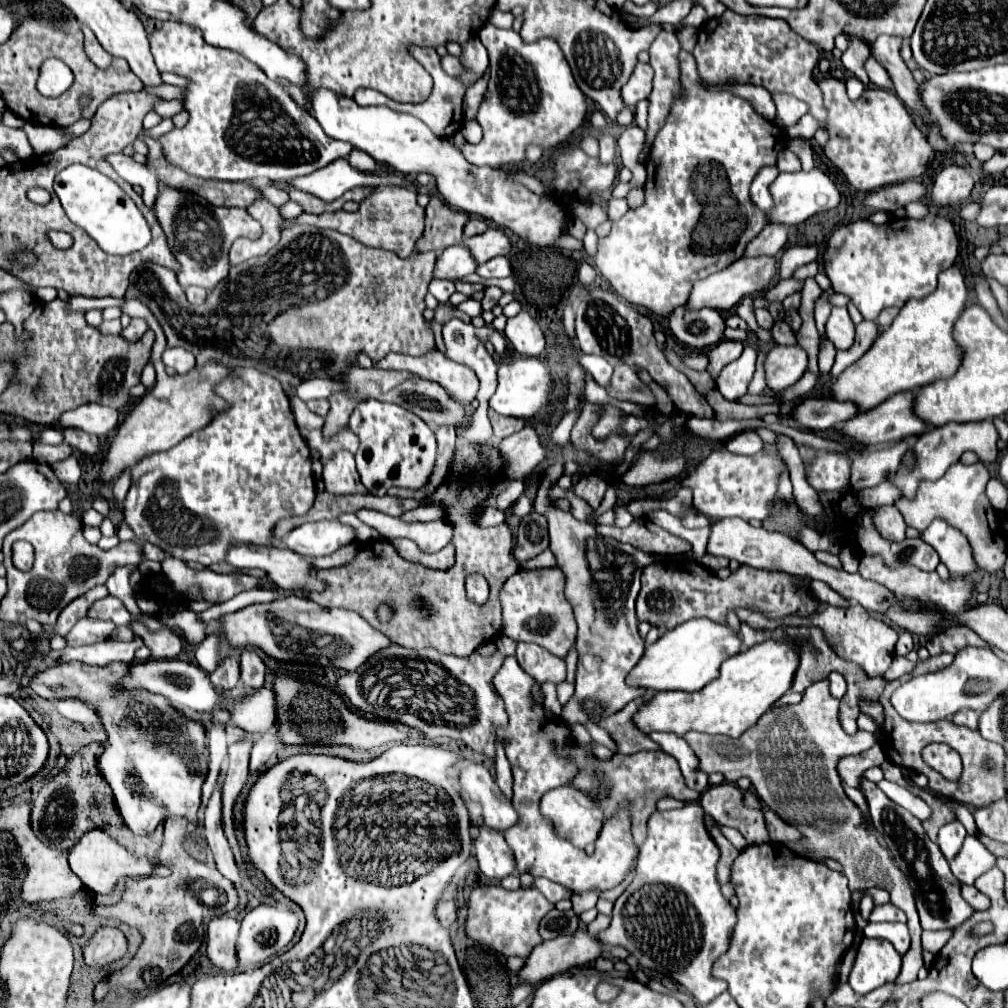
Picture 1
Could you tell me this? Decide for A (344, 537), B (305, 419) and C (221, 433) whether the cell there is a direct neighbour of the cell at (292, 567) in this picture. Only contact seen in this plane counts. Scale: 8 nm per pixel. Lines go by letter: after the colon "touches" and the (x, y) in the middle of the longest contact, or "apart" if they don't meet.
A: touches (294, 551)
B: apart
C: touches (245, 543)

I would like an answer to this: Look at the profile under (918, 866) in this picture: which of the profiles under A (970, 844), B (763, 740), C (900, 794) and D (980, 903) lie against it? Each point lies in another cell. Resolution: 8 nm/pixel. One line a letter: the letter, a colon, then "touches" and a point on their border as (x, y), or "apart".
A: touches (952, 873)
B: touches (902, 872)
C: touches (897, 803)
D: touches (965, 899)

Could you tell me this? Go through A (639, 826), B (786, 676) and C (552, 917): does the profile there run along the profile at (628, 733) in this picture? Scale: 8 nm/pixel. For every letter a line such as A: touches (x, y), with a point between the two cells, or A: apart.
A: touches (638, 751)
B: touches (635, 722)
C: apart

